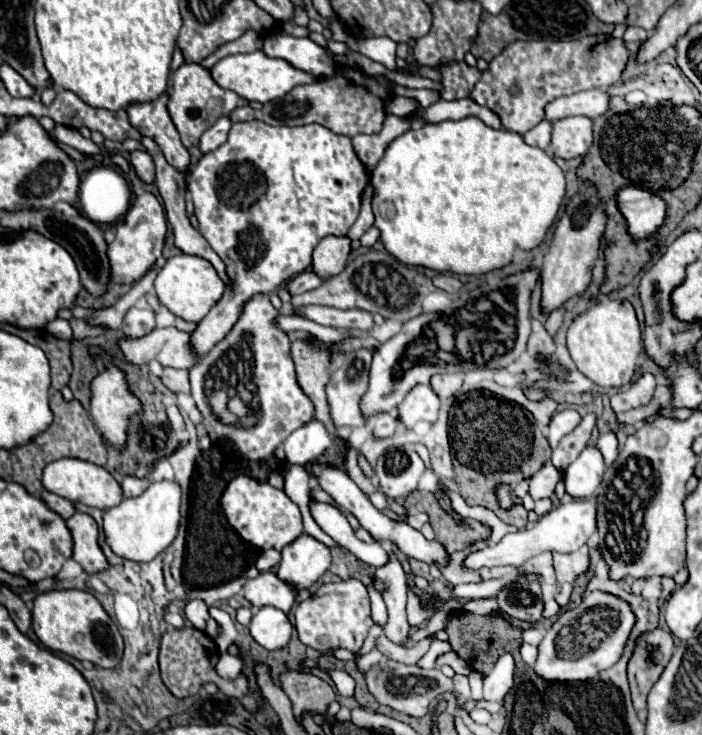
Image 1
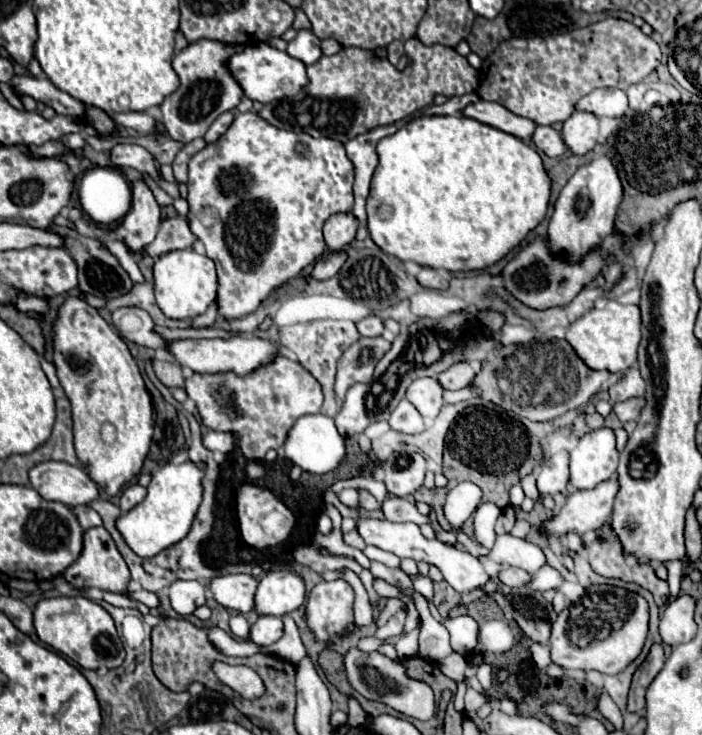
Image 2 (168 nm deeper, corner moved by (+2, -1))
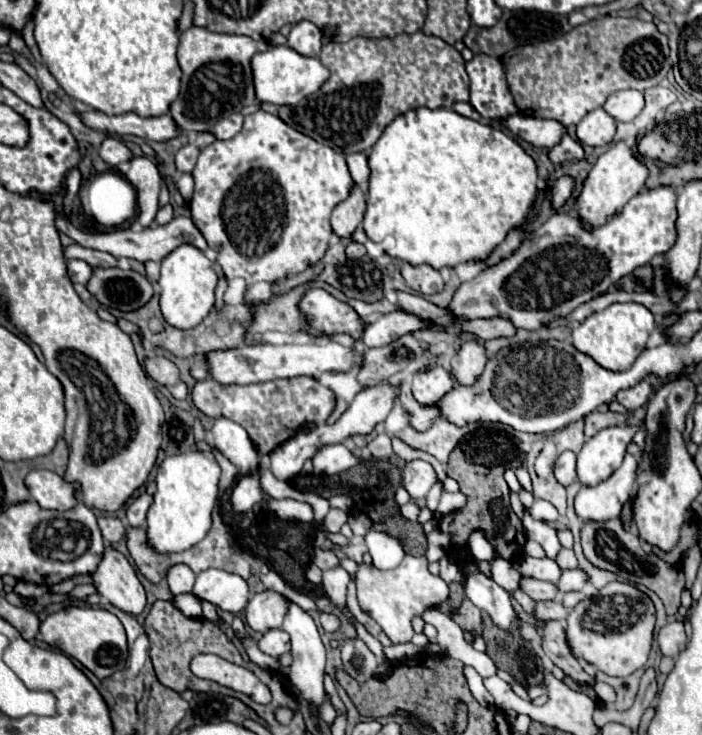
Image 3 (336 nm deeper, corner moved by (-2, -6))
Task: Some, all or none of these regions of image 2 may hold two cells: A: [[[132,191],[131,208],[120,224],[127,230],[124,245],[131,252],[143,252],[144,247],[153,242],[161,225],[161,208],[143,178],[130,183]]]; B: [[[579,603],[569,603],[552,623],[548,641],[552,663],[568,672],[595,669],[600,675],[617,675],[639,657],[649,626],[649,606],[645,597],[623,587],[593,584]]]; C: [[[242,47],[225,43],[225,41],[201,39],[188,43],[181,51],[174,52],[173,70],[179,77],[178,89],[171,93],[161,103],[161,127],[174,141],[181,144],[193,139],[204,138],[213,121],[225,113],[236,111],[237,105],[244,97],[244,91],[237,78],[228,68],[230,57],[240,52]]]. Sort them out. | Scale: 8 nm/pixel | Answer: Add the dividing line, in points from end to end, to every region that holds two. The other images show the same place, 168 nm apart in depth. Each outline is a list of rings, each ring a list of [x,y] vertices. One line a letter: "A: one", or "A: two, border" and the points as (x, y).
A: one
B: one
C: one

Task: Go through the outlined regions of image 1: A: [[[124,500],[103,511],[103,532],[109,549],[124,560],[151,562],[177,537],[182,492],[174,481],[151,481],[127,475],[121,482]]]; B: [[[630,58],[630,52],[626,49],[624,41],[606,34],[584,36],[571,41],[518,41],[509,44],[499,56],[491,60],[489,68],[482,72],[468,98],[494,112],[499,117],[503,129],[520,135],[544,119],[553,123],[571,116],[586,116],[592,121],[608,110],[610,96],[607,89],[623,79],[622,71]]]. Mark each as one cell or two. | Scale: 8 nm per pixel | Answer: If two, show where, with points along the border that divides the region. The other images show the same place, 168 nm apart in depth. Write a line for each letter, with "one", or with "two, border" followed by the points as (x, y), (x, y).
A: two, border (151, 481), (139, 495), (125, 498)
B: two, border (606, 90), (601, 87), (595, 87), (567, 95), (558, 95), (543, 109), (544, 118)

